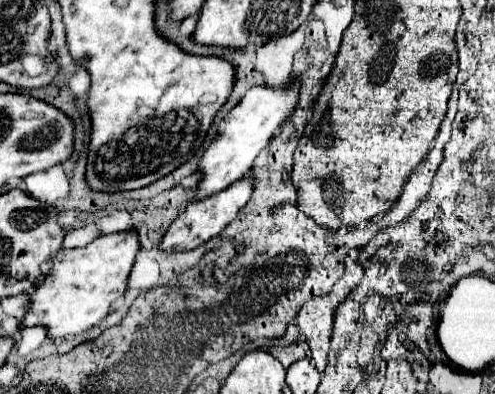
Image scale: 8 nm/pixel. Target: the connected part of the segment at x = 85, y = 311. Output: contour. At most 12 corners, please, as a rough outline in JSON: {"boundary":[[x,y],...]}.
{"boundary":[[129,230],[59,250],[21,328],[51,340],[97,326],[125,294]]}

